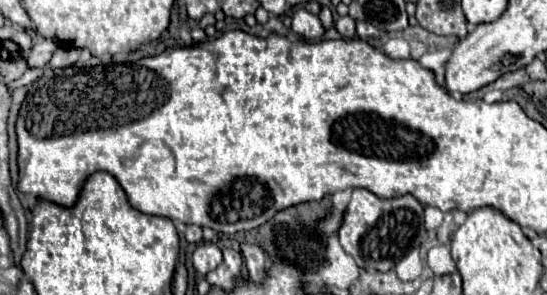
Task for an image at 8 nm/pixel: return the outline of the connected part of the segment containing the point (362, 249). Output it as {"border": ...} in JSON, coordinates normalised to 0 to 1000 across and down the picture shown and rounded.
{"border":[[[671,641],[645,647],[620,769],[620,824],[631,858],[638,858],[660,912],[689,919],[718,912],[744,844],[770,831],[773,803],[773,695],[755,661],[697,675]]]}

